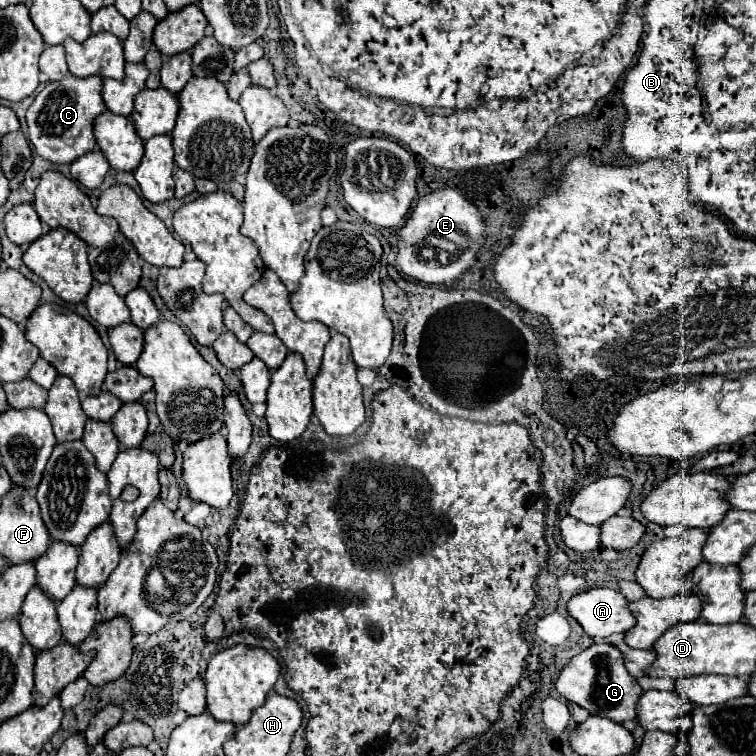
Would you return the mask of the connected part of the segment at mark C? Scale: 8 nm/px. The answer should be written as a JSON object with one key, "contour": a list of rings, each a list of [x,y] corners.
{"contour":[[[72,74],[44,86],[44,90],[34,98],[32,106],[26,112],[28,138],[40,158],[50,160],[52,164],[72,164],[86,152],[96,150],[92,122],[106,110],[100,88],[102,80],[98,76],[76,78]]]}

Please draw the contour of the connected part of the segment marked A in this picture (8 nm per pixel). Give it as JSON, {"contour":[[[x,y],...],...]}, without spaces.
{"contour":[[[590,588],[572,596],[566,602],[566,612],[592,638],[608,638],[634,626],[628,600],[612,588]]]}

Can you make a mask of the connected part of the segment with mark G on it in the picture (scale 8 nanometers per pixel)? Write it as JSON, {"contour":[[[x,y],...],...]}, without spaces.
{"contour":[[[608,642],[604,644],[592,644],[578,656],[574,656],[558,674],[554,680],[556,690],[570,702],[582,706],[590,714],[604,716],[616,722],[626,722],[636,718],[636,702],[642,694],[642,688],[638,682],[628,674],[622,654]]]}

